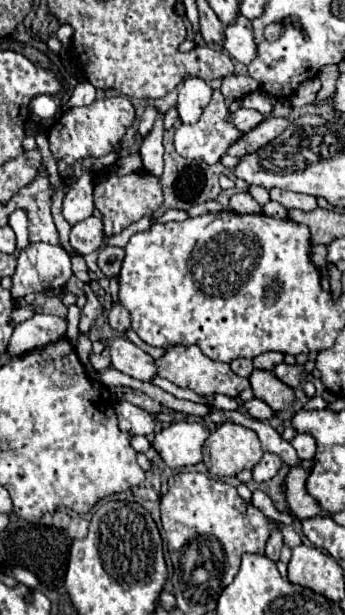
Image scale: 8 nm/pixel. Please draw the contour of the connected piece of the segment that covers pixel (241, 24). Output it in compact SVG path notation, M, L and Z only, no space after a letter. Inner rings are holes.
M237 16L235 24L223 28L223 48L235 58L237 62L249 64L255 58L255 42L251 22L245 16Z

